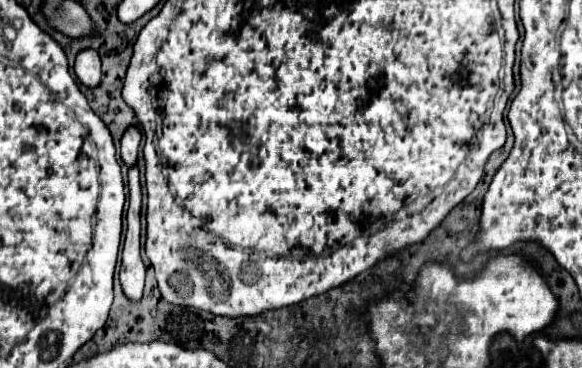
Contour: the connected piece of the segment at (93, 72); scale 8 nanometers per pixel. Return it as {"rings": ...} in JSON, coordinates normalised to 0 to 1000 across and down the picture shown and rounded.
{"rings":[[[148,130],[131,152],[127,196],[134,217],[148,234],[168,234],[175,196],[172,196],[172,152],[162,130]]]}

